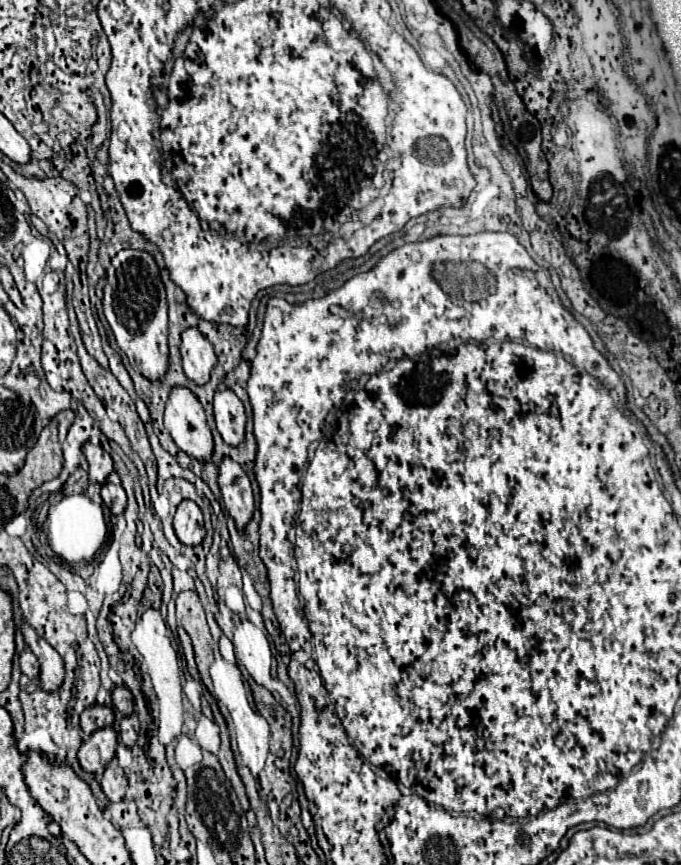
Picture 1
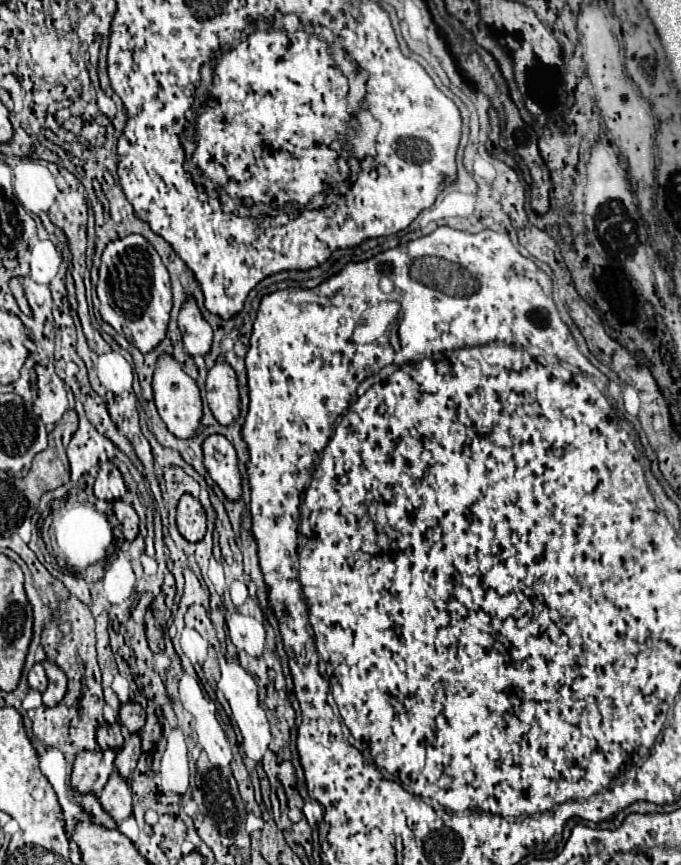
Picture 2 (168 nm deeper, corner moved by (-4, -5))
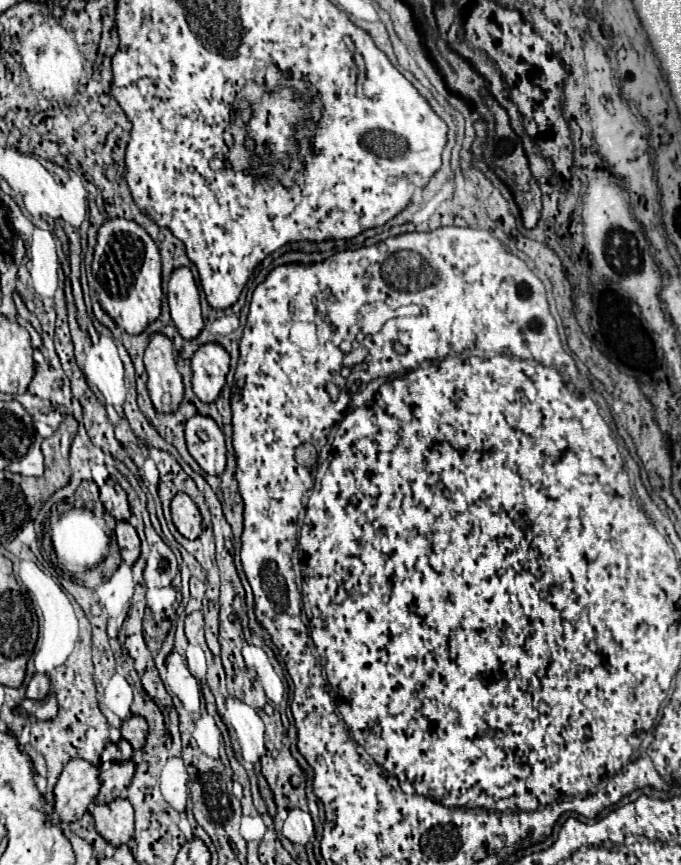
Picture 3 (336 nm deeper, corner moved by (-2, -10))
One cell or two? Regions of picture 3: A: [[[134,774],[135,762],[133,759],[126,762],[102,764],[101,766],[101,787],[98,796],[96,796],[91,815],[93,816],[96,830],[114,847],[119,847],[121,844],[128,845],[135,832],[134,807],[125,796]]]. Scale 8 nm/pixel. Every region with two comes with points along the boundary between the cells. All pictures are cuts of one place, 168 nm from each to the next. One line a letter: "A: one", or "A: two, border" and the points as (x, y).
A: two, border (124, 796), (116, 797), (106, 803), (95, 803)

